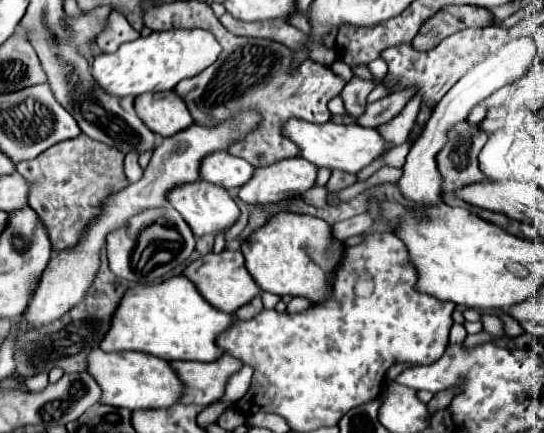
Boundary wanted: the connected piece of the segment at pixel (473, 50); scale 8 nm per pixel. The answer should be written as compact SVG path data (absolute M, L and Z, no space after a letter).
M487 26L487 28L467 28L461 30L457 34L447 36L445 40L441 40L433 50L421 52L415 50L413 44L399 44L393 48L387 48L385 54L381 54L381 58L389 64L389 72L385 76L385 84L389 88L401 90L407 86L417 86L417 94L421 94L423 104L435 108L435 104L441 100L441 96L477 62L481 62L483 58L487 58L489 54L493 54L493 50L501 48L499 36L501 28L499 26Z

